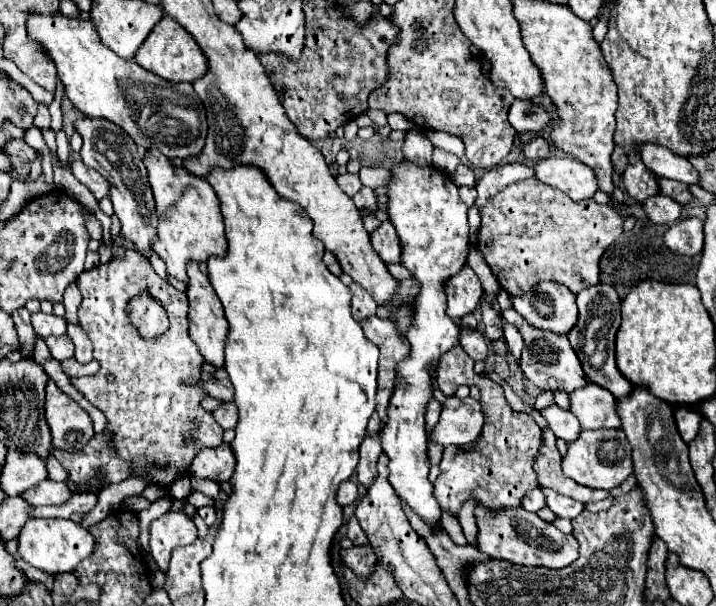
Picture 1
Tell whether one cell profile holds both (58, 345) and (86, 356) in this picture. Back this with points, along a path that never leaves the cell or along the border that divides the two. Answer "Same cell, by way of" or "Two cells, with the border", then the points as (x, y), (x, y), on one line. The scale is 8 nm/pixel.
Two cells, with the border (66, 333), (74, 343), (74, 357)

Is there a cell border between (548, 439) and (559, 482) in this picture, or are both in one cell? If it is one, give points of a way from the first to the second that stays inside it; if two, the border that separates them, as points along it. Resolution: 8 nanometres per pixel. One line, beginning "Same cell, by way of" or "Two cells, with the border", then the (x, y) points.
Same cell, by way of (552, 461)

